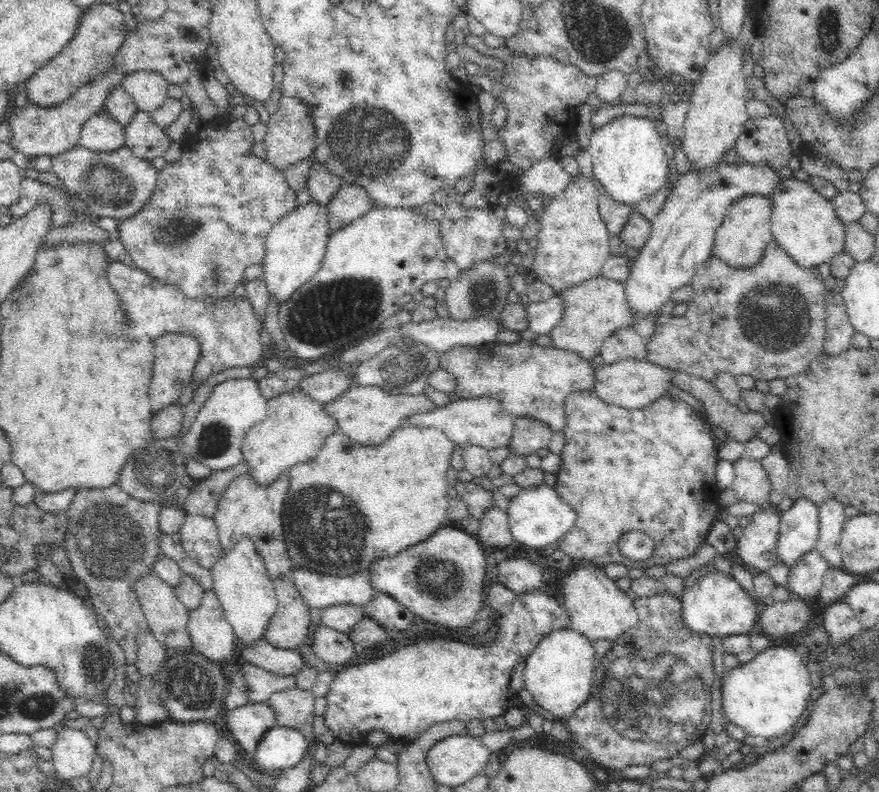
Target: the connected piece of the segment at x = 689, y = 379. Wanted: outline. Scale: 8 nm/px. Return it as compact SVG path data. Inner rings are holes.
M674 371L671 382L676 387L690 392L697 401L702 403L710 422L723 428L727 438L745 443L758 436L762 427L771 428L762 414L750 410L744 413L736 405L730 405L710 380Z

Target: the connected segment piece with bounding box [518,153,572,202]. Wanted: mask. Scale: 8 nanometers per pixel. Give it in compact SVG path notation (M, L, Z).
M550 156L534 162L532 166L519 176L518 185L524 195L541 194L545 202L557 200L559 194L567 187L572 177L562 170L558 157Z

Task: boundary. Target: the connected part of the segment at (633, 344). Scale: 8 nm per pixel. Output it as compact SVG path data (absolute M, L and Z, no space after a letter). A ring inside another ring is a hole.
M633 327L620 328L608 336L599 354L604 364L612 364L617 360L644 360L647 355L645 340Z

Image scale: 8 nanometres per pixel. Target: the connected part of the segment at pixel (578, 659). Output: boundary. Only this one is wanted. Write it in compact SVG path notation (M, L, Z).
M569 627L558 628L547 634L525 660L525 688L532 695L533 702L555 716L555 720L567 719L591 695L591 678L598 660L592 643L589 638Z

